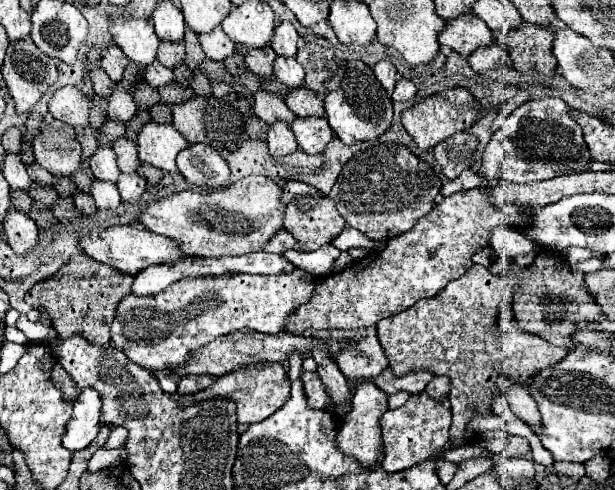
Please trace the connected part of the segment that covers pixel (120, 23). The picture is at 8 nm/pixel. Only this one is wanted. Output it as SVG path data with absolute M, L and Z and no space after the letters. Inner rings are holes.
M112 18L110 34L132 62L148 66L156 60L160 38L150 22L138 18Z

